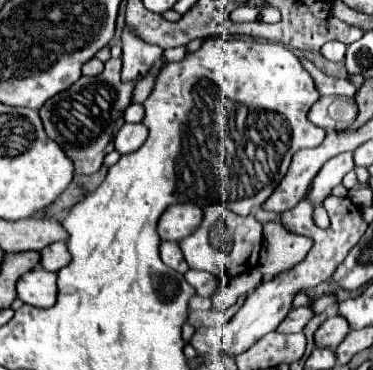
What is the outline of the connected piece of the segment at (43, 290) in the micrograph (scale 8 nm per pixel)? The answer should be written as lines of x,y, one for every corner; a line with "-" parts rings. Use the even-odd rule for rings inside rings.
35,267
17,281
17,297
33,307
53,307
57,299
57,275

